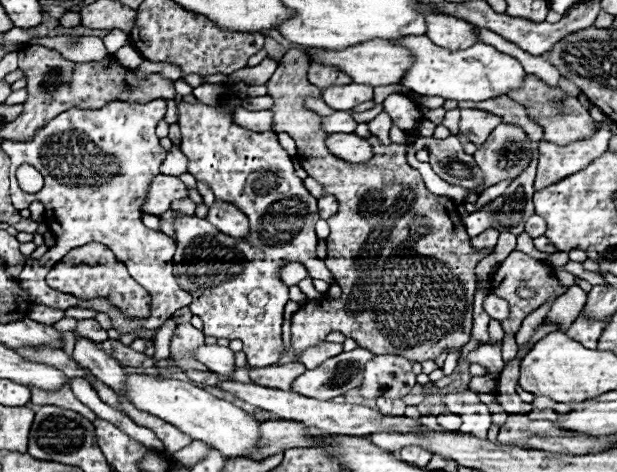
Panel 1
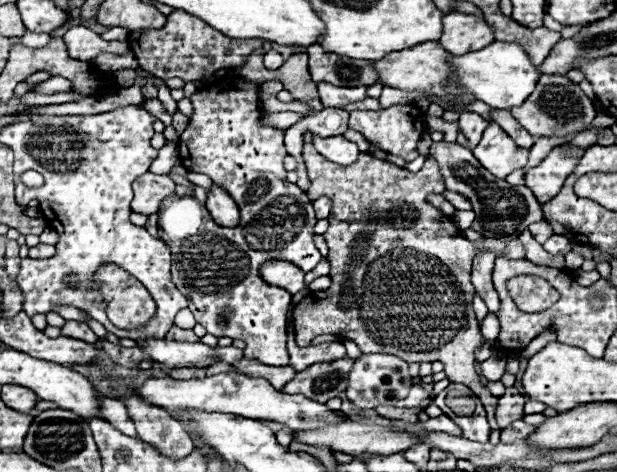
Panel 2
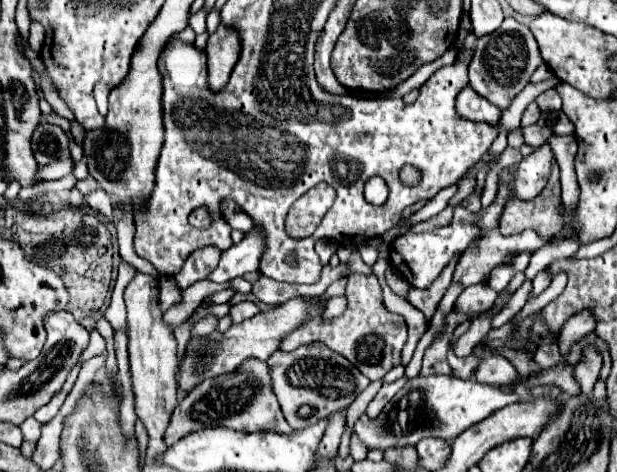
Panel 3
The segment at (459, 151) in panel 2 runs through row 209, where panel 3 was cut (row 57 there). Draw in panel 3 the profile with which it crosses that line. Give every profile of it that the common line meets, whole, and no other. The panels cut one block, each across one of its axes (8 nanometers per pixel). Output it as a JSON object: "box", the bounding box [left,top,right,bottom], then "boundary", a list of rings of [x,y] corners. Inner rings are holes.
{"box":[468,18,542,108],"boundary":[[[506,18],[496,32],[478,40],[474,58],[468,66],[470,86],[498,108],[506,108],[510,100],[528,84],[530,76],[540,64],[542,64],[542,56],[538,52],[538,44],[530,28],[516,22],[514,18]]]}

